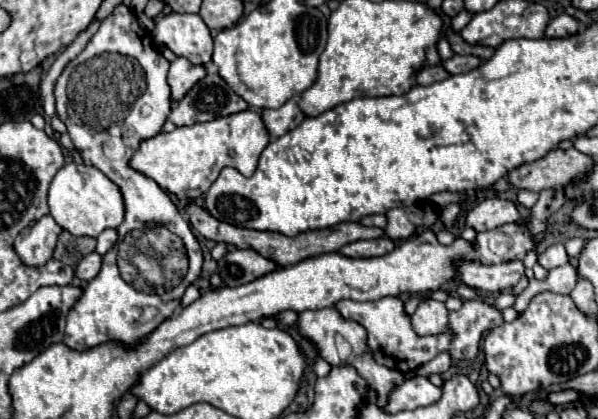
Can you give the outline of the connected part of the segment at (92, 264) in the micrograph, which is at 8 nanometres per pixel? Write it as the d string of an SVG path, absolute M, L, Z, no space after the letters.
M89 253L89 255L83 257L81 263L77 265L75 275L77 275L83 283L87 283L87 281L91 281L91 279L99 273L101 263L103 263L103 257L101 257L99 253Z

